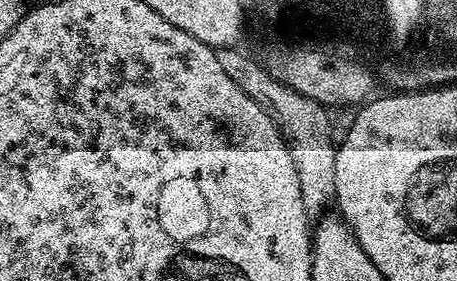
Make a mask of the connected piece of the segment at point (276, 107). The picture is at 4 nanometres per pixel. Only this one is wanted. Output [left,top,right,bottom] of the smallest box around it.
[218,48,337,216]

